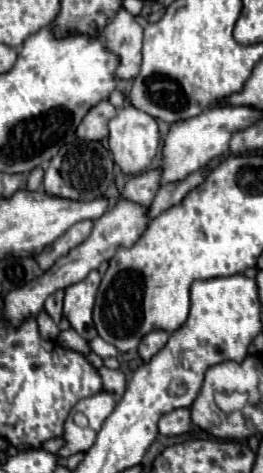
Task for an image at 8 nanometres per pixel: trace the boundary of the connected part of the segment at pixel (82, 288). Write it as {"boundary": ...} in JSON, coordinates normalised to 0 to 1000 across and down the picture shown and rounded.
{"boundary":[[[357,571],[327,584],[327,592],[251,609],[251,626],[243,626],[243,672],[335,723],[357,710],[373,710],[350,681],[350,651],[357,651],[357,626],[373,600],[380,600],[380,579]]]}

